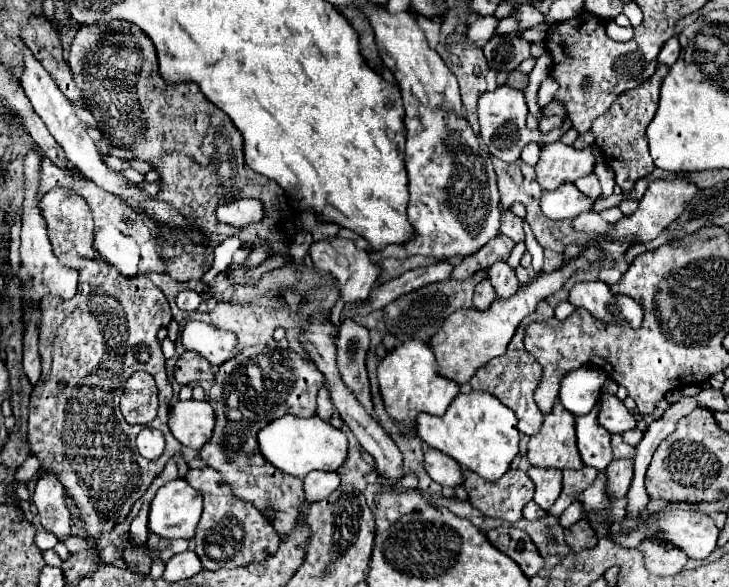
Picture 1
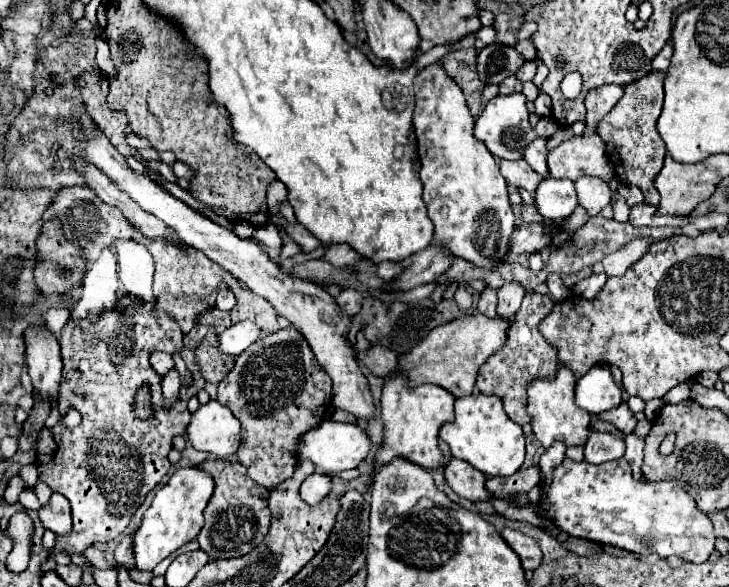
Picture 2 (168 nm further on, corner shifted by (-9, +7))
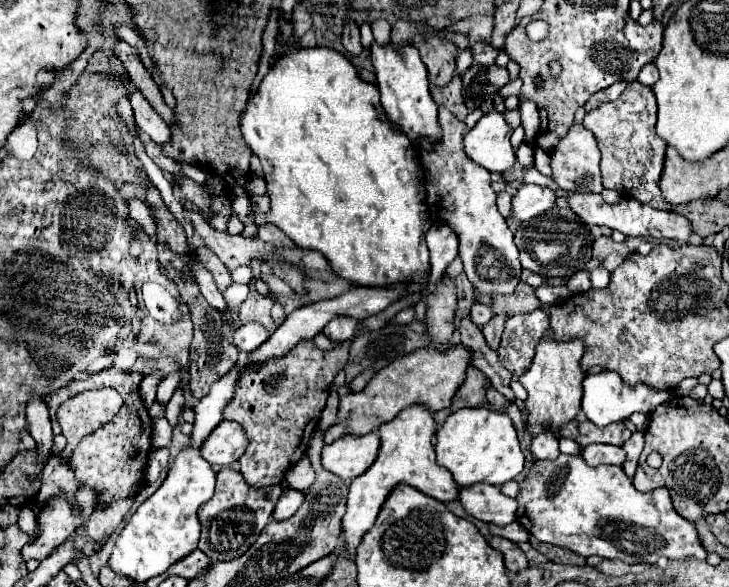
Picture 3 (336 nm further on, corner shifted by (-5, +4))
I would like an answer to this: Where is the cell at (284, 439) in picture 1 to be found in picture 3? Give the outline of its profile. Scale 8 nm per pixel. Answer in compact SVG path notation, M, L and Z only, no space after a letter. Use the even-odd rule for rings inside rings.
M344 434L332 444L324 444L322 448L322 468L340 476L340 478L356 478L370 468L376 460L380 448L378 434Z

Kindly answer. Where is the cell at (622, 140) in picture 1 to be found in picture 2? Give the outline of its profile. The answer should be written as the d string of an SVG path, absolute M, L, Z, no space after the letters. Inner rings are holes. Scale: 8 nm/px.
M648 73L646 77L630 83L624 87L624 97L616 107L598 123L598 135L606 141L610 161L614 165L614 173L620 183L626 185L636 185L644 201L658 205L660 193L654 187L654 177L662 169L666 147L662 137L656 131L656 121L662 111L662 99L664 99L664 89L662 89L664 73Z

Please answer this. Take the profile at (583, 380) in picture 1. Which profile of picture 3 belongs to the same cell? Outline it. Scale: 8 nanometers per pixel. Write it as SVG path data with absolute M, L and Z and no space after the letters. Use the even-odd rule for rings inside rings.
M600 372L600 374L588 374L582 382L584 386L584 396L582 396L582 412L586 414L586 418L590 422L594 422L596 426L608 426L612 422L620 422L626 420L630 414L634 412L644 412L650 414L652 410L656 410L656 406L664 404L672 394L668 390L654 390L650 386L638 384L636 388L624 384L620 380L620 376L616 372Z

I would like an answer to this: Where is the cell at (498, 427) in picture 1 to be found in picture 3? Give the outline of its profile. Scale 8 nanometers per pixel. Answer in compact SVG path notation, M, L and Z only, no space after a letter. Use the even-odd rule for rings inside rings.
M486 406L484 410L458 410L450 414L436 438L436 460L452 472L458 486L470 486L476 482L502 486L504 482L514 480L524 468L524 454L512 420Z

